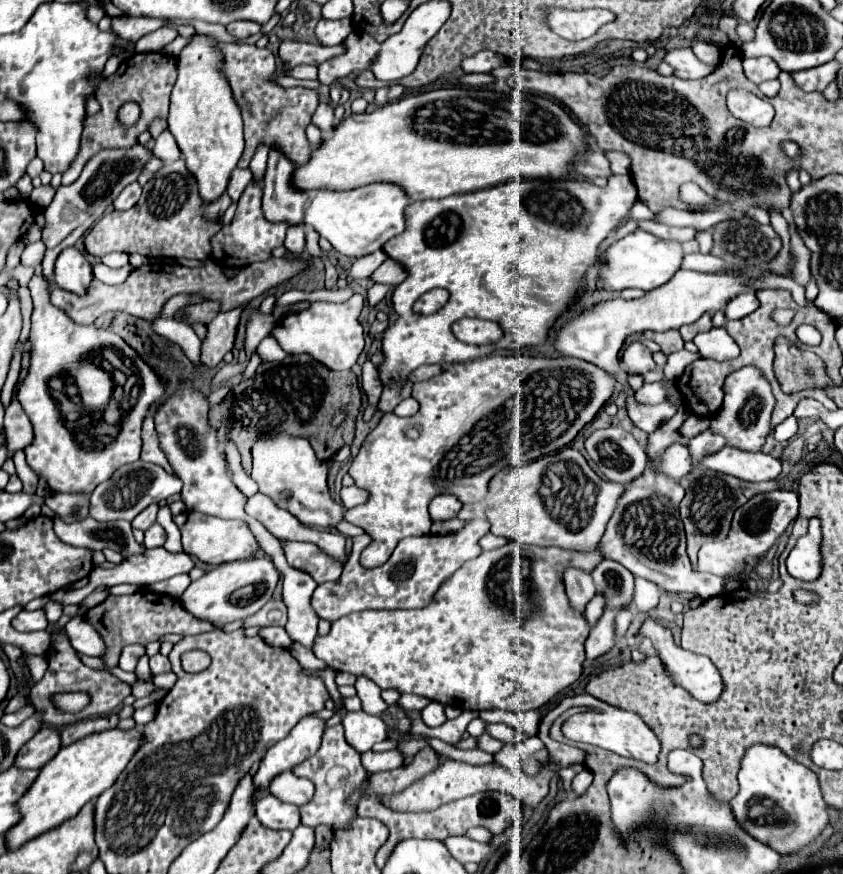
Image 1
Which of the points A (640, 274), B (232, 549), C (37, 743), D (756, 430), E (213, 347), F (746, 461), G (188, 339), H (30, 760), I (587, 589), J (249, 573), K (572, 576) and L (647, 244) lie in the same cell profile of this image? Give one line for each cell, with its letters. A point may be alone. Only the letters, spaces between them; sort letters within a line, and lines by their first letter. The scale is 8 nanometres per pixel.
A L
B
C H
D
E
F
G
I K
J

